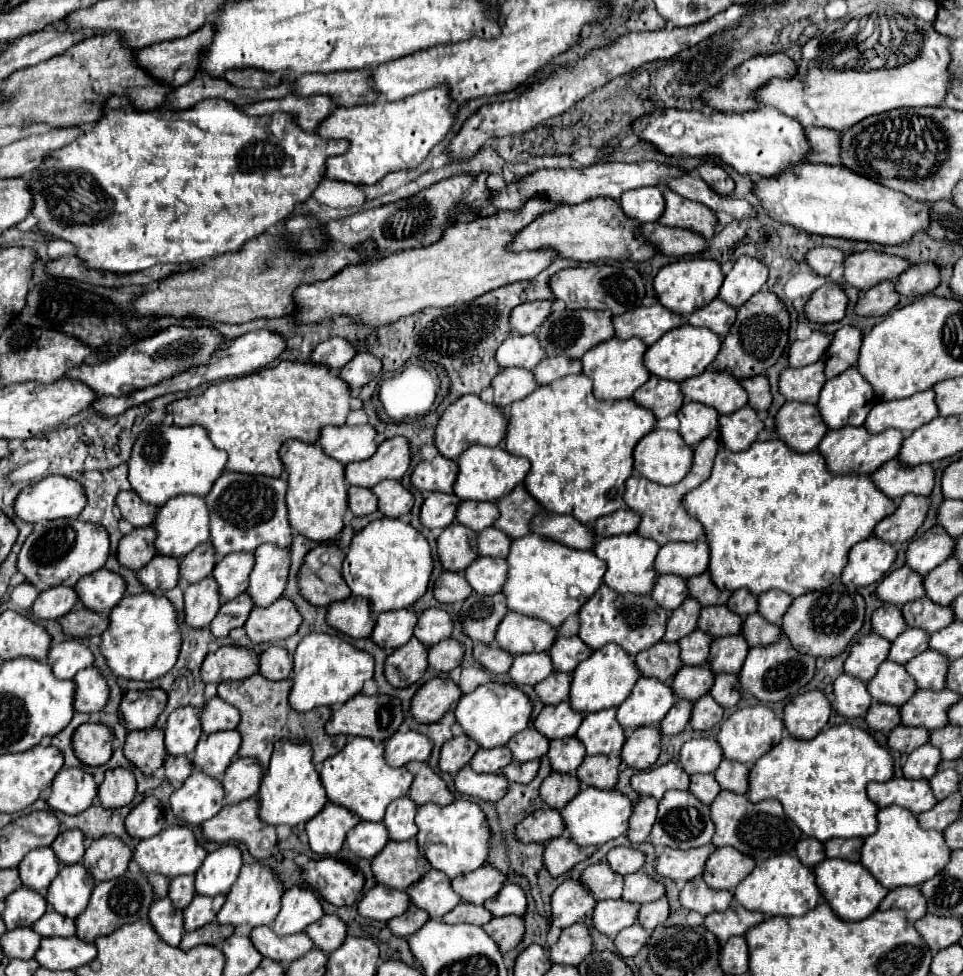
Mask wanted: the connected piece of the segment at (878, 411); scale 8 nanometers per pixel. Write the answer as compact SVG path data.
M930 389L930 391L920 391L910 399L876 403L868 413L864 427L870 433L882 433L886 429L912 433L924 423L932 421L934 417L938 417L938 411L934 403L934 391Z

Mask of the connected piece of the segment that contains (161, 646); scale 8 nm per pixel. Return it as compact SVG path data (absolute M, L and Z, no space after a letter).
M150 593L128 595L110 611L108 617L108 627L100 635L100 653L104 655L114 677L154 681L174 667L182 639L176 611L166 597L156 597Z

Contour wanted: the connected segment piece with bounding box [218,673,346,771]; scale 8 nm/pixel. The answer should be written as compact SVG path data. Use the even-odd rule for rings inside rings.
M260 673L244 679L244 681L230 681L230 683L220 683L218 685L218 697L222 697L226 703L234 705L240 711L240 723L238 723L238 733L242 735L242 745L236 753L236 757L252 757L256 759L262 769L266 769L266 763L270 759L272 747L280 739L300 739L300 741L310 741L312 743L312 763L320 771L320 765L324 759L330 755L336 755L344 743L344 735L330 737L324 731L326 721L330 719L330 707L318 707L308 713L298 713L290 711L290 705L286 705L290 693L290 681L268 681Z

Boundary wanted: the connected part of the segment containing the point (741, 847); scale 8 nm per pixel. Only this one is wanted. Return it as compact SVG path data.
M720 791L718 797L710 803L710 819L714 823L714 847L730 845L754 861L766 861L774 855L794 853L794 845L802 839L802 833L790 819L784 815L782 805L774 799L750 803L746 795L734 795L732 791Z

